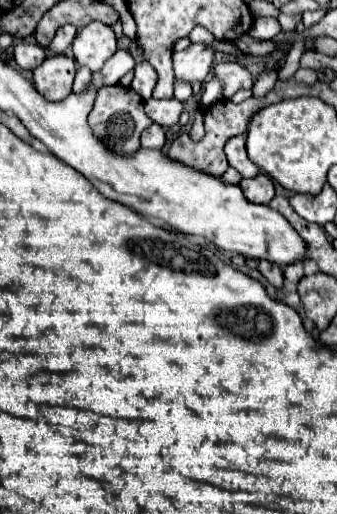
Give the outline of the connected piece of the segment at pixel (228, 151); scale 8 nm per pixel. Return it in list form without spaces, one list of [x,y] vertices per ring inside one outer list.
[[[237,135],[231,137],[225,145],[225,155],[231,167],[235,167],[243,177],[257,177],[261,173],[261,169],[257,165],[253,165],[253,161],[247,155],[245,149],[245,135]]]

